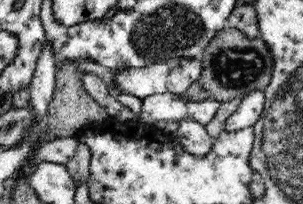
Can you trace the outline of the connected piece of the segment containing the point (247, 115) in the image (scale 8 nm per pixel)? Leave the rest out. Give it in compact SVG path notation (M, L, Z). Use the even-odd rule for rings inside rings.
M252 91L243 97L236 111L224 122L224 131L234 132L238 129L253 127L261 117L265 96L261 91Z

